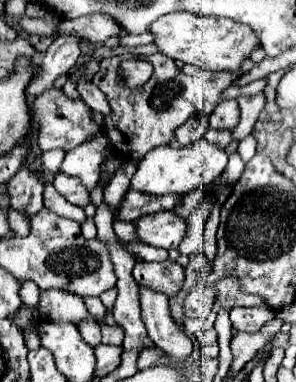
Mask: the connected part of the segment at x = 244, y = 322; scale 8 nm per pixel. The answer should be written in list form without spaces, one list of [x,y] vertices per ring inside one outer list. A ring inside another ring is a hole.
[[[266,305],[260,307],[236,307],[230,311],[230,321],[232,327],[244,333],[256,333],[262,329],[266,321],[274,319],[274,311],[268,309]]]

